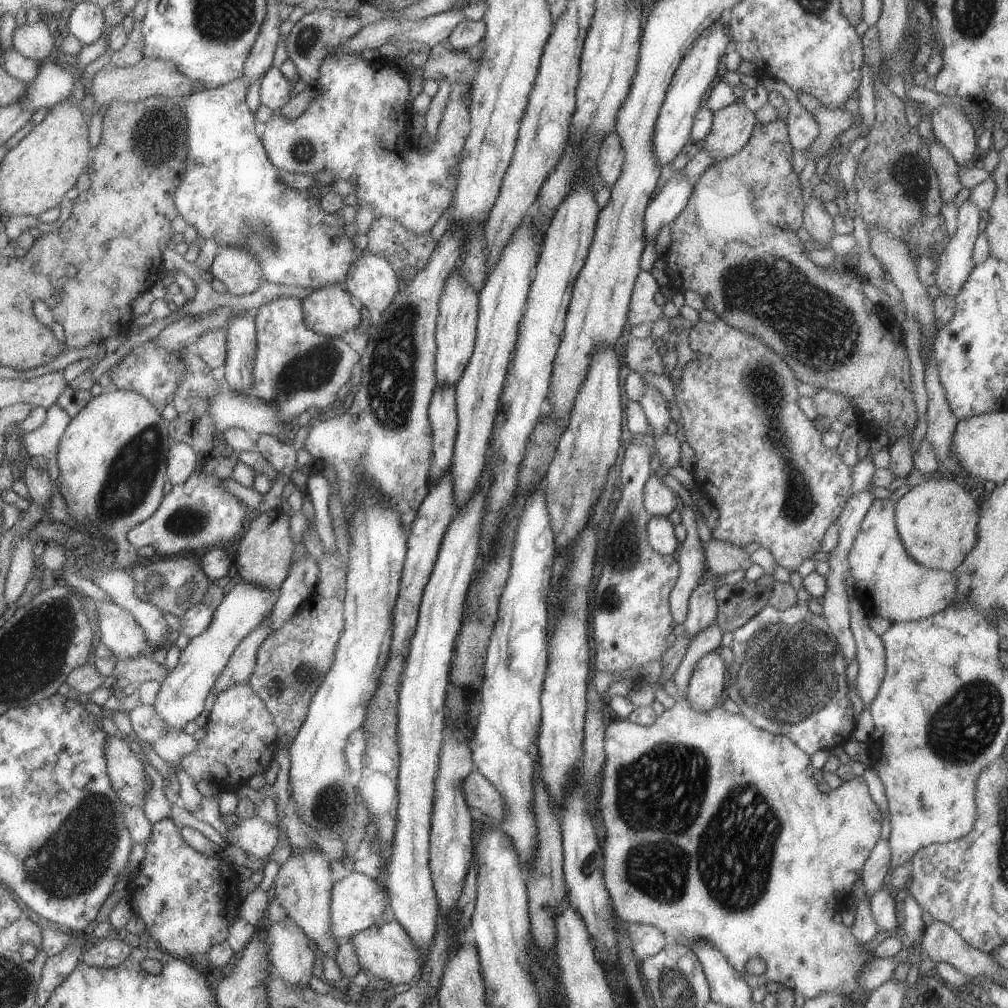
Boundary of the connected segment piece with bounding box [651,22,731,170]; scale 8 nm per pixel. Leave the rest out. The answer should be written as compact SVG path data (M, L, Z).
M719 22L714 24L716 24L715 28L711 26L713 30L711 28L705 30L692 44L693 48L691 48L689 54L679 62L659 107L651 135L651 146L657 164L663 170L667 170L673 158L679 154L679 150L687 142L695 111L699 107L699 102L701 102L701 96L703 96L708 84L711 84L713 78L717 76L719 61L722 60L725 52L731 48L730 36L723 32L725 26L721 26Z

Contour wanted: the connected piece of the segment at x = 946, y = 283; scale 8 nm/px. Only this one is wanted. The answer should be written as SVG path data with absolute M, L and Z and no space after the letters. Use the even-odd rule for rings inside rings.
M969 198L957 207L956 231L940 254L940 262L935 263L934 276L939 291L952 297L961 290L962 284L973 270L973 242L982 230L980 210Z

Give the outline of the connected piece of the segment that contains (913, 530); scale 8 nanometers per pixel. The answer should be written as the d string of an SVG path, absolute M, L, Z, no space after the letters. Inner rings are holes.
M944 475L940 480L926 480L925 482L921 482L920 484L910 488L895 501L894 517L897 534L899 535L901 544L903 545L907 556L925 568L951 572L952 570L955 570L955 568L957 568L961 562L963 562L965 555L974 547L974 544L977 542L977 519L979 518L977 504L975 504L975 500L973 500L973 498L971 498L969 495L969 486L963 484L963 482L955 479L954 477L950 477L949 475Z

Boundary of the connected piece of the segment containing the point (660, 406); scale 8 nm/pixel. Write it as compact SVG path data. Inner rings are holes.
M647 385L644 395L638 400L638 404L646 416L650 434L654 438L666 433L665 428L671 420L665 401L659 391Z

